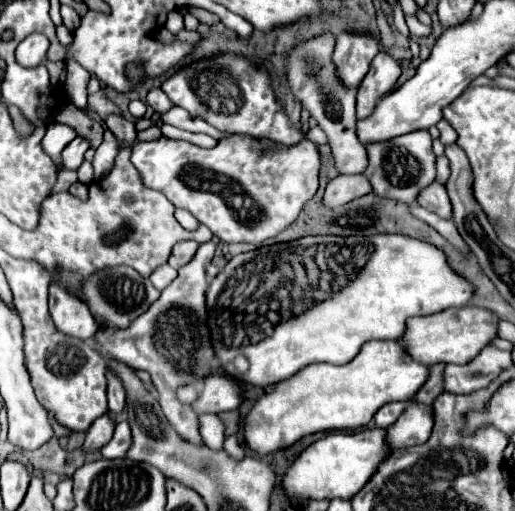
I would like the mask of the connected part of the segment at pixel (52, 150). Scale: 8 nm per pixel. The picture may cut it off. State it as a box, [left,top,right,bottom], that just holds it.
[42,122,76,168]

